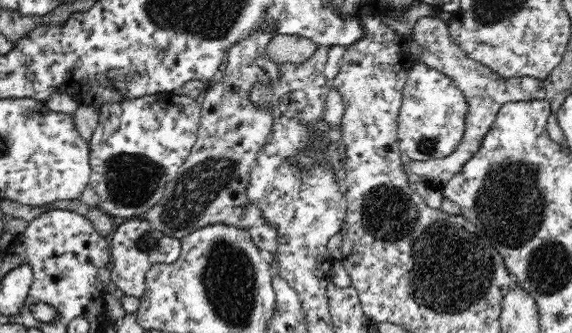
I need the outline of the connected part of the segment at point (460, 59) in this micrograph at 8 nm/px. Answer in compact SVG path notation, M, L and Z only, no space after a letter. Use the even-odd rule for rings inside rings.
M438 16L418 19L413 25L412 35L416 43L422 48L422 62L450 77L460 87L461 92L465 95L465 99L467 99L465 130L459 146L456 146L456 149L445 158L412 161L407 167L409 172L411 172L411 176L417 180L425 181L430 186L441 189L447 181L451 180L463 168L463 164L477 152L485 132L491 128L496 114L505 103L545 100L546 86L543 80L533 78L532 76L503 78L488 66L470 59L451 40L448 24L443 19L439 19Z

